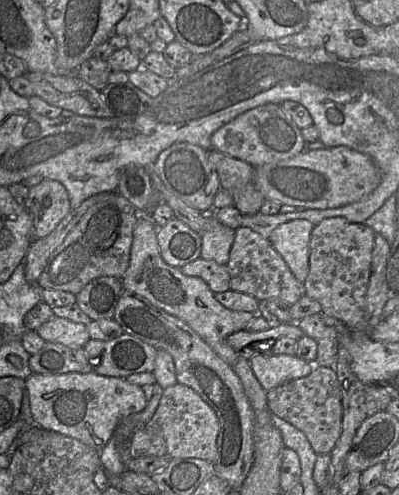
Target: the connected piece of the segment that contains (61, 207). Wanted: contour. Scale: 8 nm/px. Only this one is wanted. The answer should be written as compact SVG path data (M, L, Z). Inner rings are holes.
M44 179L29 188L25 209L32 218L34 239L44 238L71 211L68 192L60 182Z

